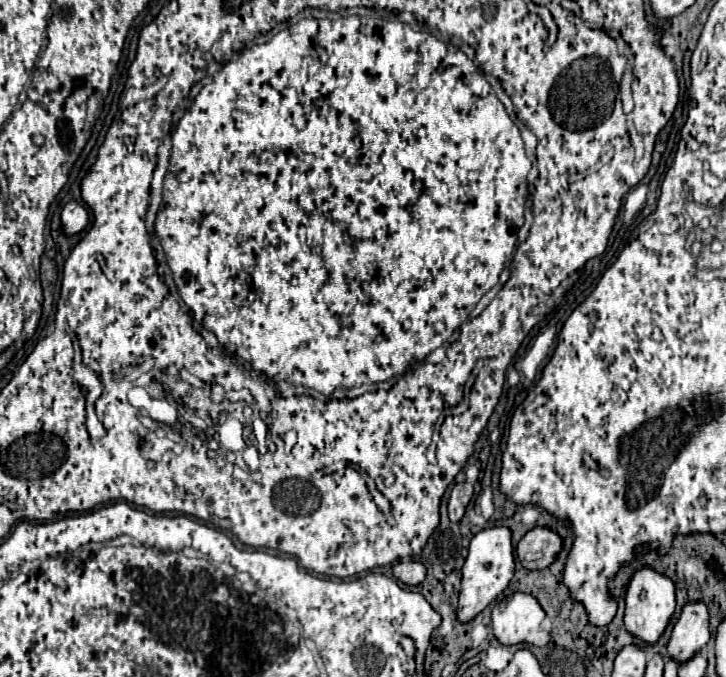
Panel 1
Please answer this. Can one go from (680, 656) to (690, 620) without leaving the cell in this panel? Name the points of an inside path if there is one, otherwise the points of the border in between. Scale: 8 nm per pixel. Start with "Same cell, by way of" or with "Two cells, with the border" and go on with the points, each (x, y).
Same cell, by way of (683, 655)

